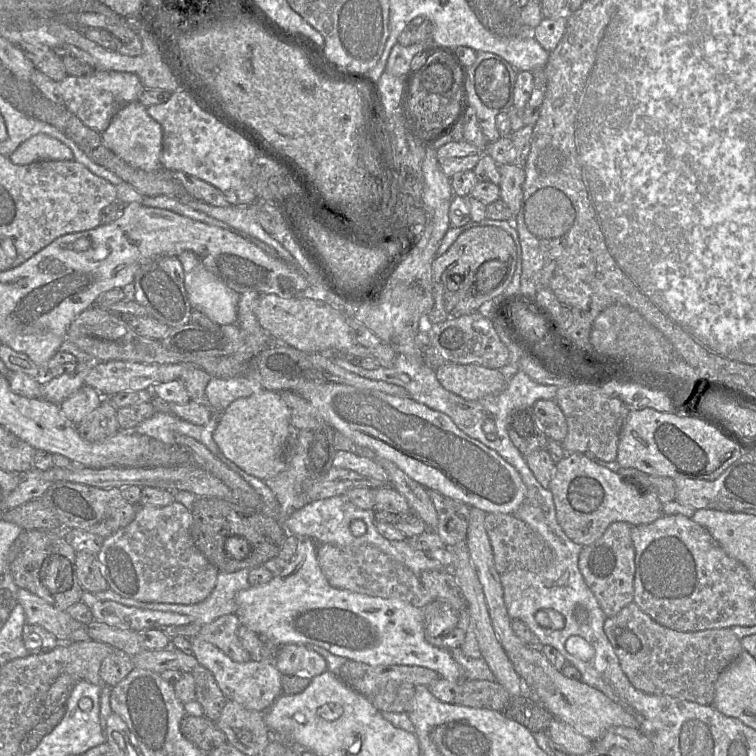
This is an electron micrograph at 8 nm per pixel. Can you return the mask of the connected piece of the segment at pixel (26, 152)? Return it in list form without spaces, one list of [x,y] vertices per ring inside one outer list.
[[[37,134],[23,142],[9,157],[15,165],[29,165],[38,161],[71,161],[74,155],[69,147],[45,134]]]

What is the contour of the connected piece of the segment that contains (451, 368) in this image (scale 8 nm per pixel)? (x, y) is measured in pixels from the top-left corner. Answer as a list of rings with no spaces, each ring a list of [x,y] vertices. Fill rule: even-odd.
[[[445,364],[435,371],[438,381],[447,391],[466,400],[480,400],[498,394],[507,385],[499,369],[478,364]]]

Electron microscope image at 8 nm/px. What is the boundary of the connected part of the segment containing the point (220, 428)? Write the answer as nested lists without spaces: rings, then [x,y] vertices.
[[[263,389],[232,402],[219,415],[213,440],[223,455],[247,474],[266,480],[285,468],[285,449],[290,435],[291,409],[280,392]]]

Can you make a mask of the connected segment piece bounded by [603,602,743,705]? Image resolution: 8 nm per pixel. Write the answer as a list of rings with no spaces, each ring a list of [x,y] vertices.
[[[634,602],[616,615],[607,617],[603,630],[622,671],[636,689],[700,705],[712,704],[719,674],[743,651],[741,640],[730,628],[679,632],[656,623]]]

